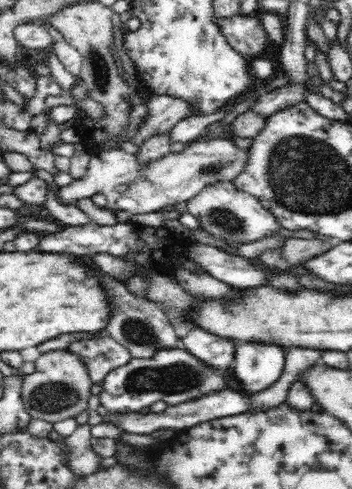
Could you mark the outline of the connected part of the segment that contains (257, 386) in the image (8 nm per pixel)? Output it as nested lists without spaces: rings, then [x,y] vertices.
[[[239,341],[232,366],[232,377],[236,377],[244,391],[250,394],[262,391],[278,381],[284,371],[286,351],[277,343],[262,343],[262,341]]]

